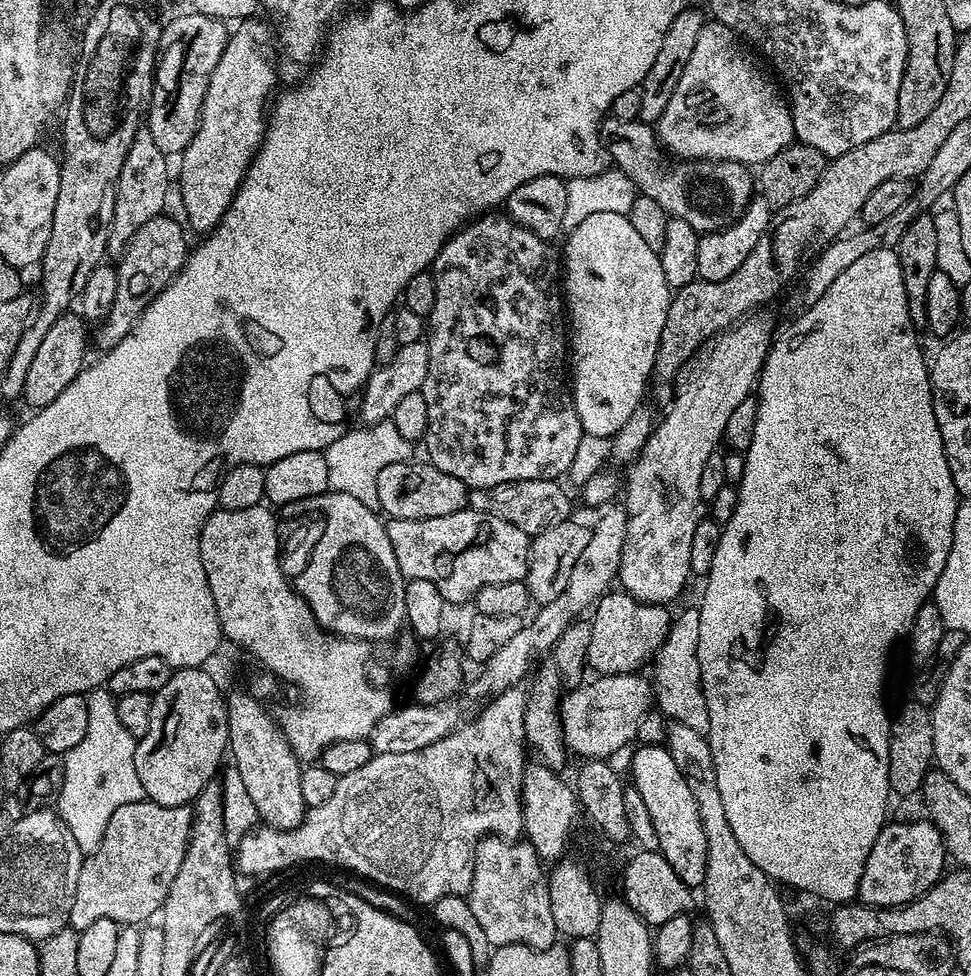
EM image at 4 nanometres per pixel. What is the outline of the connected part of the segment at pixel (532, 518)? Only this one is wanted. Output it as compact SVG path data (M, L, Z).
M515 480L498 482L498 486L489 488L473 488L468 494L467 507L482 514L494 514L494 518L518 526L530 538L542 534L542 530L550 530L550 526L558 526L558 522L566 522L573 515L572 500L556 480Z

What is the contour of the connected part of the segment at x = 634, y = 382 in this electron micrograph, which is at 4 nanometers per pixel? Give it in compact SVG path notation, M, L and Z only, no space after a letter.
M590 214L586 222L567 233L568 245L562 248L562 292L566 297L566 316L570 321L570 387L578 410L578 422L586 435L612 437L622 430L626 418L645 399L644 387L650 384L658 338L666 326L670 289L662 274L660 257L630 226L622 214Z

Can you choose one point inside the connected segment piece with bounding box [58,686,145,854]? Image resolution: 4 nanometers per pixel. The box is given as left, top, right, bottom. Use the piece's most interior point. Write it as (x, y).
(99, 775)

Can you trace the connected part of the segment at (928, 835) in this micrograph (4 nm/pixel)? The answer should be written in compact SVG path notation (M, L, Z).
M921 818L921 820L908 820L905 824L885 823L878 838L874 838L874 846L870 846L870 858L866 858L866 866L858 882L856 895L859 903L869 904L872 908L901 908L904 904L914 902L945 875L944 860L946 861L944 839L939 830L932 825L931 820Z

